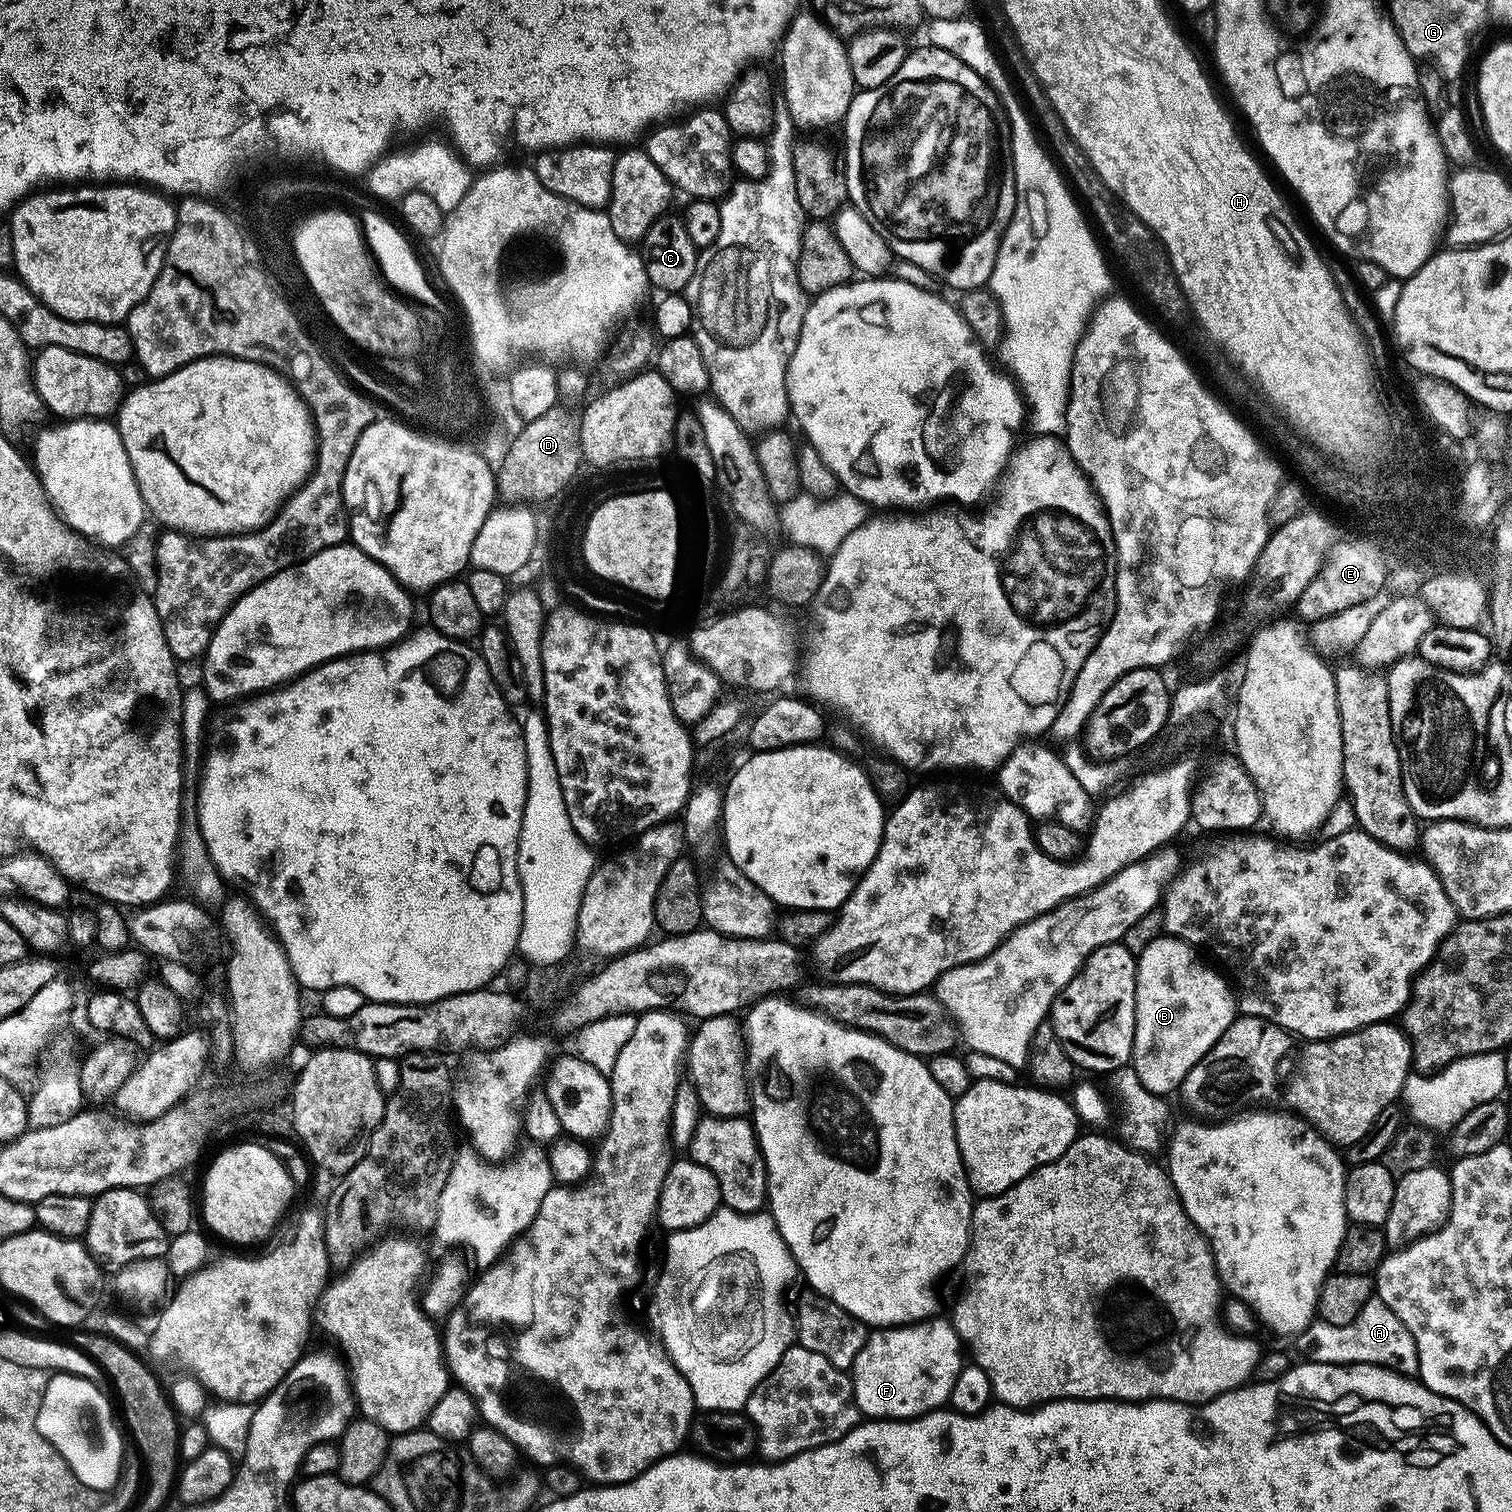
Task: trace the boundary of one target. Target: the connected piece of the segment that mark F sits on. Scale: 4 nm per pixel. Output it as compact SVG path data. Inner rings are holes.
M929 1318L914 1324L898 1324L869 1331L850 1369L852 1393L865 1417L874 1420L913 1420L916 1416L943 1409L951 1401L954 1382L962 1367L962 1345L951 1319L940 1319Z

